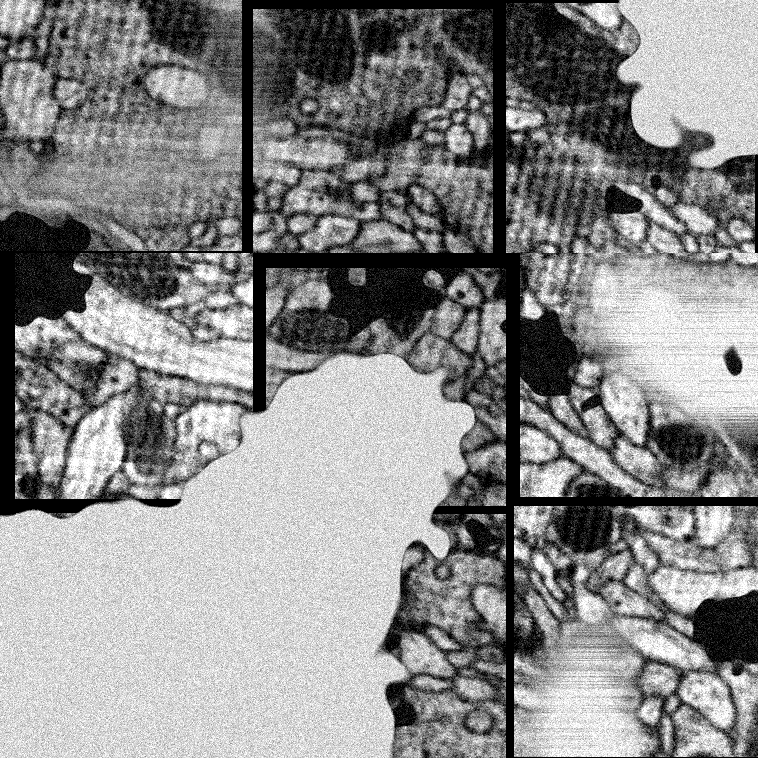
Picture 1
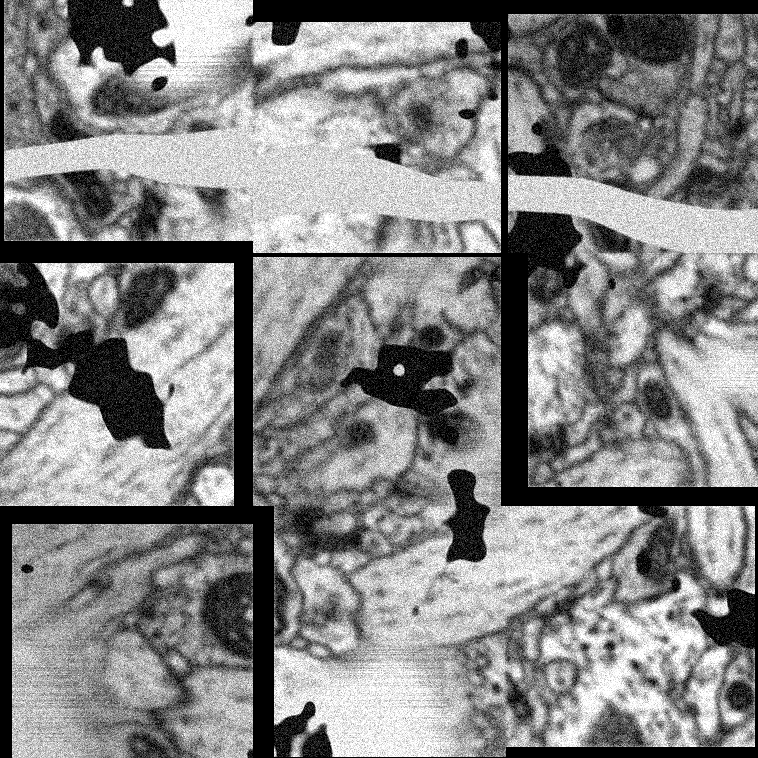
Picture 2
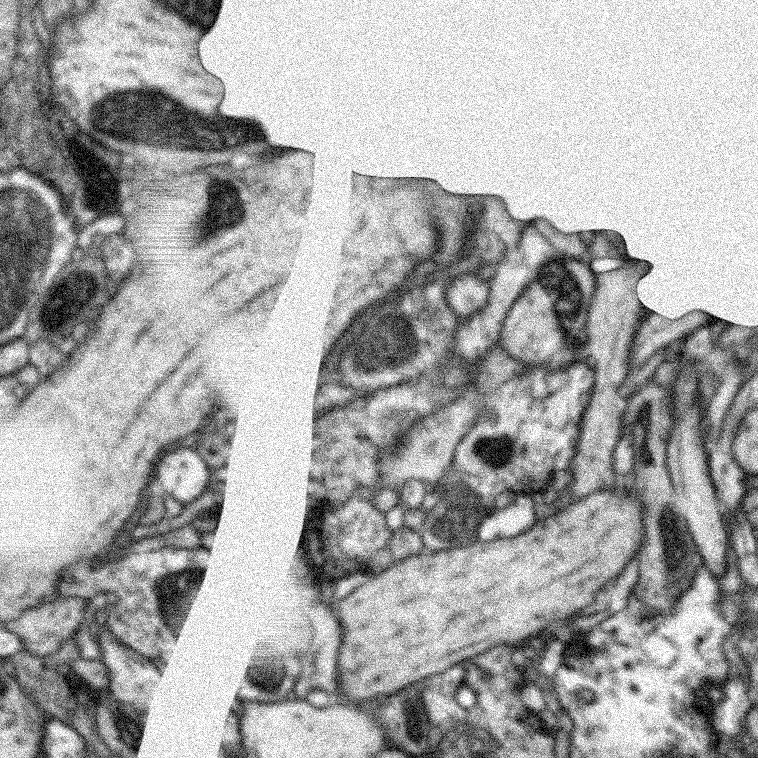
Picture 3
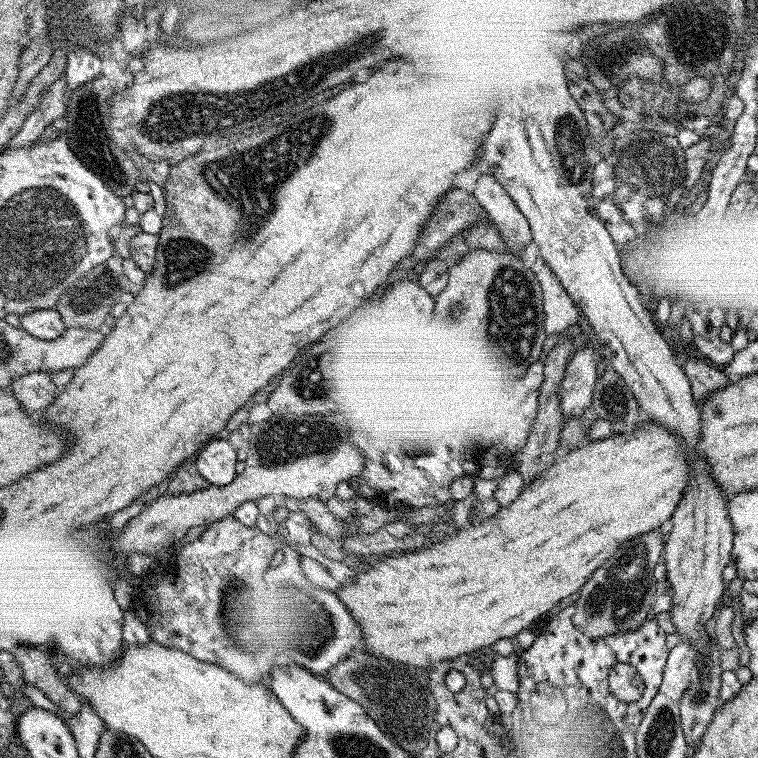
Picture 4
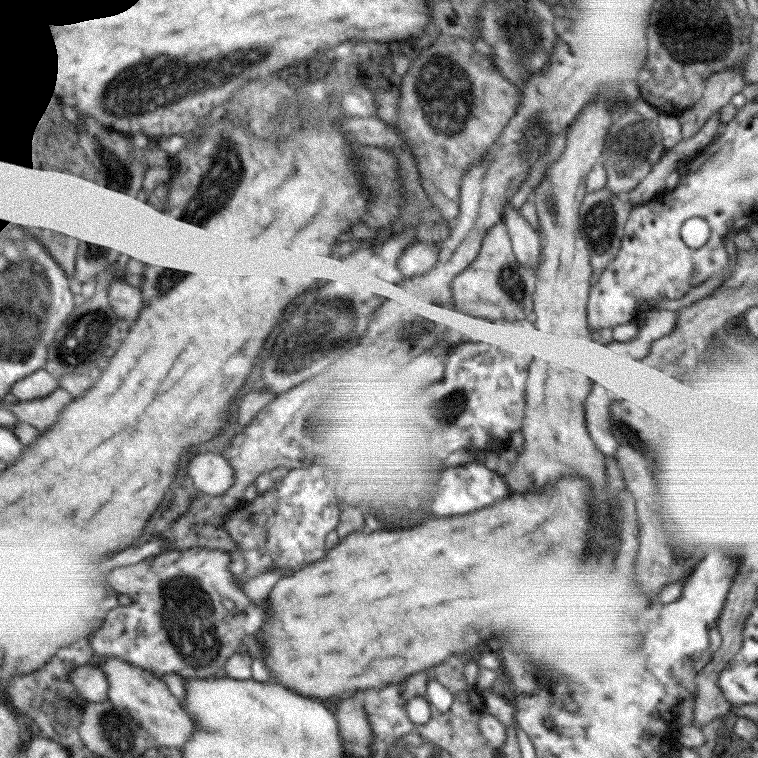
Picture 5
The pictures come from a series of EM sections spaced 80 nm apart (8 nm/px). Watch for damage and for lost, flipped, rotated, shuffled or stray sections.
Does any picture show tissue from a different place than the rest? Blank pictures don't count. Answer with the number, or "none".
1

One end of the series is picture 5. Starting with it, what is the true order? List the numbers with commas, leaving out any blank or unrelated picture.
5, 3, 2, 4

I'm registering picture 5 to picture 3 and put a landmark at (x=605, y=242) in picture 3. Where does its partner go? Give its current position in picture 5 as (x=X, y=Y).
(x=555, y=248)

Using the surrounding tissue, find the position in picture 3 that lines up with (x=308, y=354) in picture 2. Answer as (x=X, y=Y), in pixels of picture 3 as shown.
(x=375, y=340)

